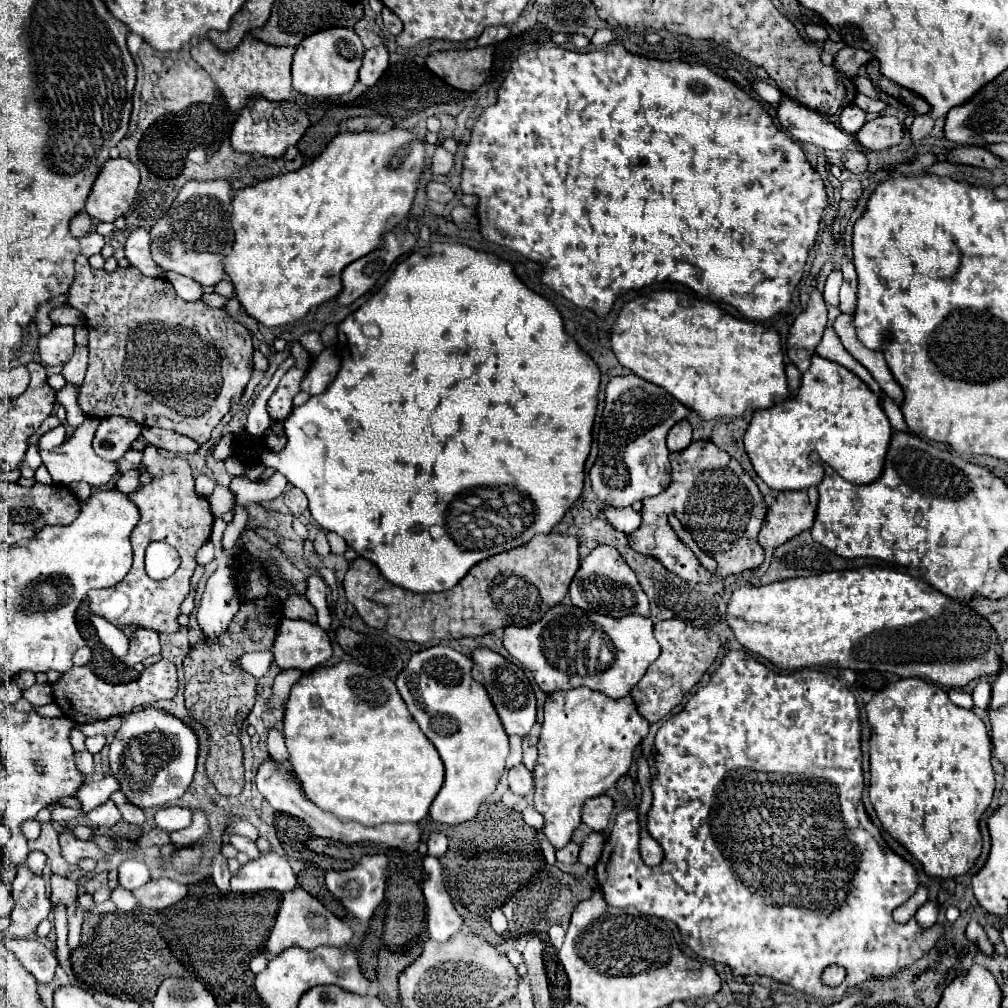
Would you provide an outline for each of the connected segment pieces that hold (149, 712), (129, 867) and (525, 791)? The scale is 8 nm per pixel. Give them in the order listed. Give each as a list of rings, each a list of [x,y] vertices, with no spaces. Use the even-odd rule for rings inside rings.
[[[146,708],[122,716],[122,728],[110,744],[110,770],[116,776],[122,794],[138,808],[160,808],[178,800],[192,782],[196,770],[198,738],[176,716]]]
[[[126,860],[118,868],[118,884],[126,890],[136,890],[150,880],[150,872],[140,860]]]
[[[518,764],[518,766],[508,770],[508,782],[510,782],[512,792],[516,792],[520,796],[528,796],[532,792],[532,788],[534,788],[532,772],[524,764]]]

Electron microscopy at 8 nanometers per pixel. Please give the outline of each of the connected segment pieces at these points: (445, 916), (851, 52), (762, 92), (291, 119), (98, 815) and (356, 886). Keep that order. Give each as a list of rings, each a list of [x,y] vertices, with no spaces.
[[[426,856],[422,860],[422,868],[426,872],[426,880],[422,882],[422,890],[428,906],[428,934],[436,942],[448,942],[462,926],[462,916],[456,912],[444,882],[442,868],[438,858]]]
[[[844,46],[836,56],[834,56],[834,68],[844,72],[848,78],[854,78],[858,68],[862,64],[866,64],[872,58],[872,54],[868,54],[866,50],[860,48],[852,48],[852,46]]]
[[[754,82],[754,92],[756,92],[764,102],[768,102],[768,104],[772,104],[772,106],[778,106],[778,104],[782,102],[782,98],[784,98],[784,94],[782,94],[776,86],[770,86],[770,84],[766,84],[766,82]]]
[[[258,96],[258,98],[252,98],[246,108],[240,110],[234,122],[230,140],[238,152],[280,158],[286,154],[290,146],[294,146],[302,138],[308,126],[310,126],[308,114],[296,102],[270,102]]]
[[[106,800],[102,806],[88,812],[88,818],[94,826],[114,826],[116,822],[122,820],[122,814],[112,800]]]
[[[374,854],[374,856],[364,856],[356,868],[346,870],[346,872],[326,872],[326,886],[328,890],[352,912],[358,920],[368,922],[378,908],[378,904],[384,900],[384,888],[386,888],[386,868],[388,868],[388,858],[384,854]]]

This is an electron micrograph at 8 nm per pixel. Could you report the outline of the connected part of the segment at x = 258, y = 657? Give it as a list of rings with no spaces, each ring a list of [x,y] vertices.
[[[272,652],[246,653],[240,658],[240,664],[254,678],[262,678],[272,664]]]

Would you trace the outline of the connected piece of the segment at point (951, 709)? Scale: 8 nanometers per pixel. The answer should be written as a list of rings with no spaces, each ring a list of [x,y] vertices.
[[[904,678],[890,684],[868,702],[866,712],[872,728],[870,802],[884,830],[922,864],[930,878],[948,880],[964,876],[982,852],[978,824],[994,794],[986,724],[972,710],[952,704],[940,686],[922,678]]]

